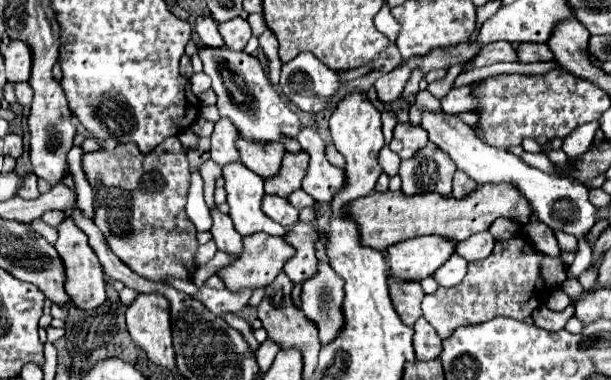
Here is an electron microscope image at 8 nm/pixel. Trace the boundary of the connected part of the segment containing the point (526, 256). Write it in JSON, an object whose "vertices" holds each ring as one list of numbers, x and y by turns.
{"vertices":[[523,235,507,241,495,241,495,249,481,261,471,261,465,279,455,287,439,287,435,293,423,299,423,317,435,327,441,339,447,339,455,327,475,325,493,317,511,317,525,321,531,317,535,307,541,305,541,291,547,289,541,277,541,261,545,253,527,245]]}

